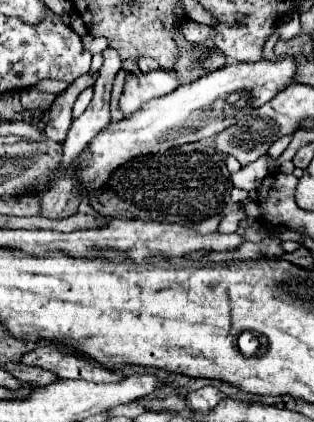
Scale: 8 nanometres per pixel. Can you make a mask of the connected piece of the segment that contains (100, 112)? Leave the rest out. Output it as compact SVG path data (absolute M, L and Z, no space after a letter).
M107 48L103 52L103 66L99 70L99 78L95 80L93 86L93 100L87 106L87 110L71 124L69 134L63 142L63 160L61 160L63 164L73 162L83 152L83 148L87 148L87 144L111 122L109 100L119 70L121 70L119 52Z

